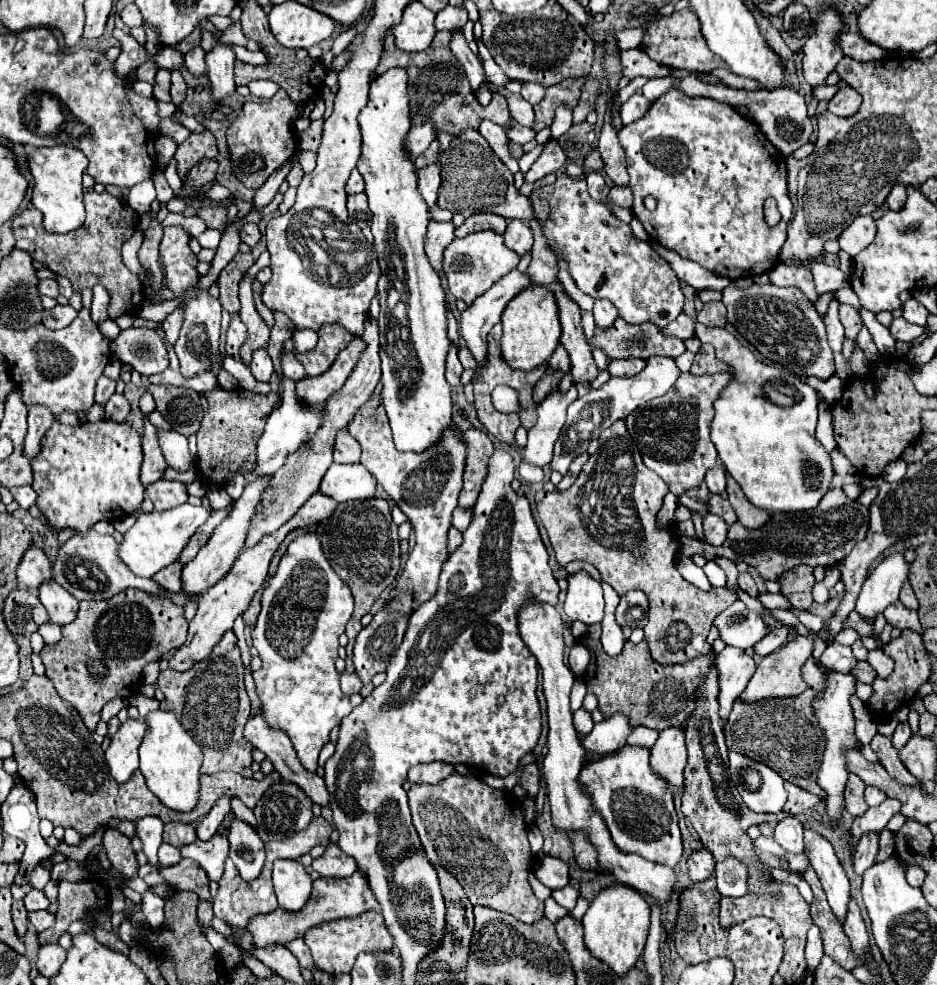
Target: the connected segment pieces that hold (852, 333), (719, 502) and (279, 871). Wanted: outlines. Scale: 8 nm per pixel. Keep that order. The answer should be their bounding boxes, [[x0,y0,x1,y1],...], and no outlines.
[[839,305,863,341],[707,495,737,525],[273,859,311,911]]

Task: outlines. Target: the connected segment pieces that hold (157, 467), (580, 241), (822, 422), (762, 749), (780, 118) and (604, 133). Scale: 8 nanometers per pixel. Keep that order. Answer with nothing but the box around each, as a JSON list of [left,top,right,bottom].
[[141,419,169,487],[529,177,683,327],[815,401,835,453],[725,655,825,797],[643,77,813,151],[597,99,629,187]]

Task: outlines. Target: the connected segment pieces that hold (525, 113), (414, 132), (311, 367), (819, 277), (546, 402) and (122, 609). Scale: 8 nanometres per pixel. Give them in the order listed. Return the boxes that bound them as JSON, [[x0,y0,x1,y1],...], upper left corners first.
[[489,83,535,129],[405,123,435,159],[295,325,353,377],[783,259,847,295],[523,387,577,467],[41,589,187,733]]

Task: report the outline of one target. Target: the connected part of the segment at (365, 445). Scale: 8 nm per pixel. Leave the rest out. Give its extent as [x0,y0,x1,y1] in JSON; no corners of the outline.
[349,395,465,613]

